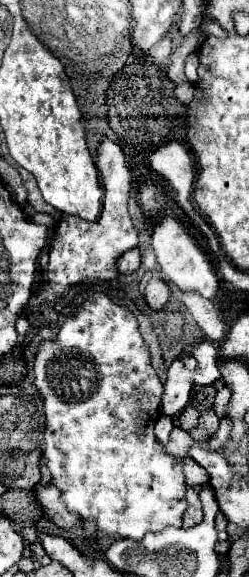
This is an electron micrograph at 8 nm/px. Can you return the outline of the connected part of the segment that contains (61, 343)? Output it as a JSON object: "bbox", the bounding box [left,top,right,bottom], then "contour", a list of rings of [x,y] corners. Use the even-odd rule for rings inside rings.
{"bbox":[33,293,187,541],"contour":[[[91,293],[87,301],[83,301],[73,315],[67,315],[65,321],[59,325],[55,339],[41,341],[33,359],[33,385],[39,389],[39,395],[43,399],[45,407],[45,441],[43,441],[43,451],[41,451],[41,461],[47,465],[51,473],[51,483],[61,491],[61,501],[67,505],[71,513],[77,513],[81,521],[93,521],[95,529],[99,535],[113,535],[121,539],[135,539],[139,541],[145,533],[149,531],[163,531],[165,527],[181,527],[183,525],[183,513],[187,511],[187,483],[183,475],[183,461],[179,457],[173,457],[165,453],[163,443],[155,437],[155,421],[161,415],[161,399],[163,399],[163,383],[159,381],[157,371],[151,365],[151,355],[149,347],[139,331],[139,323],[135,315],[121,303],[113,301],[105,293]],[[87,369],[93,381],[87,379]]]}

